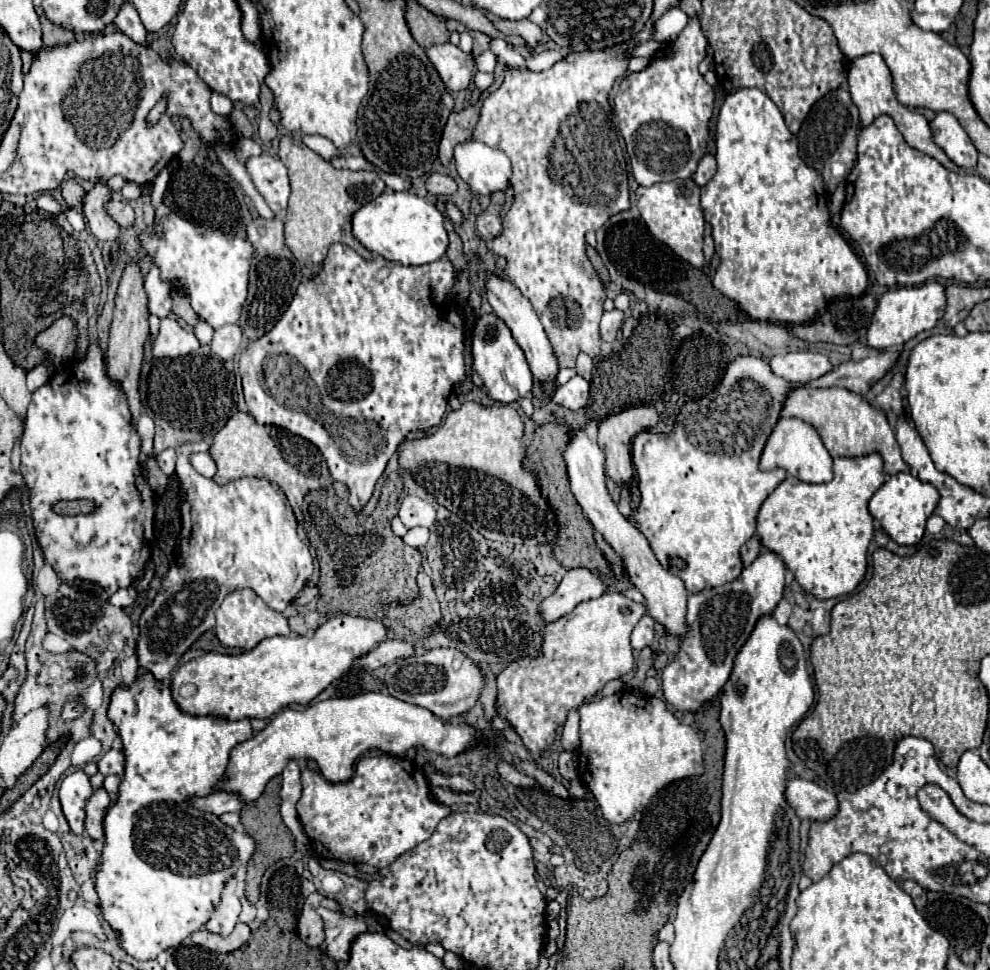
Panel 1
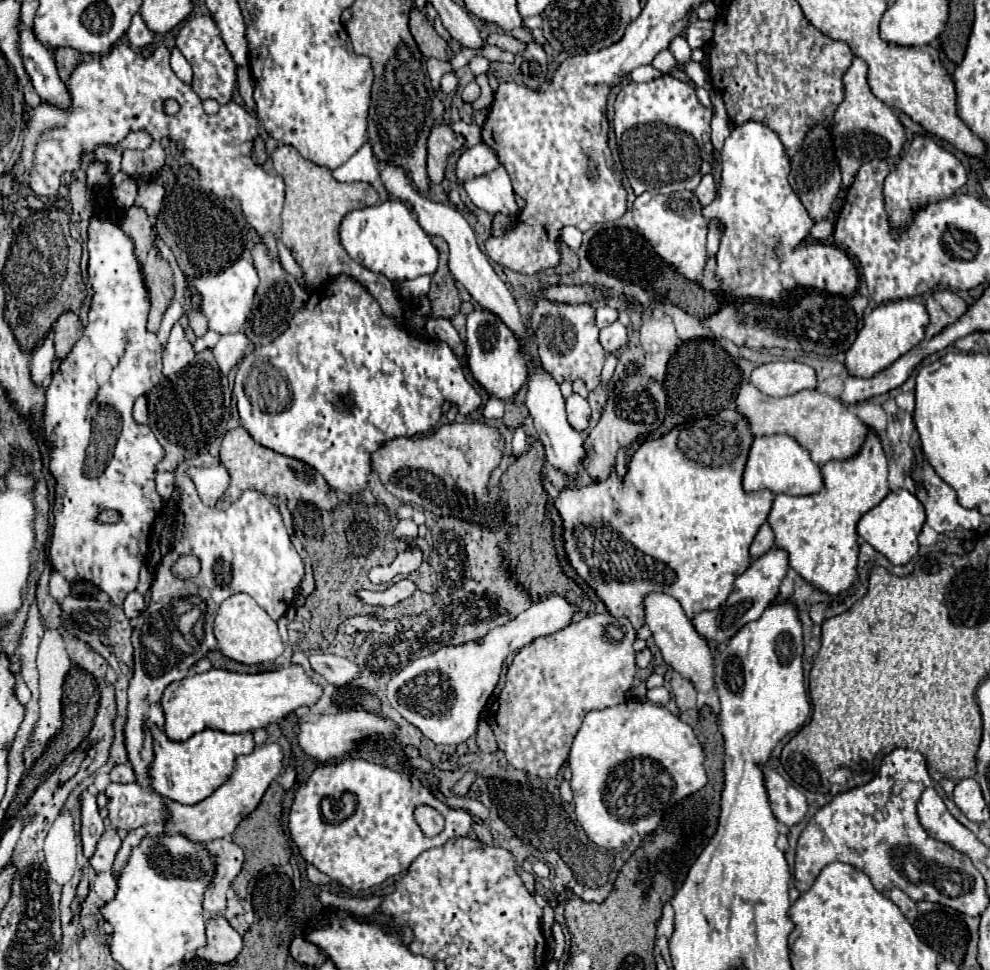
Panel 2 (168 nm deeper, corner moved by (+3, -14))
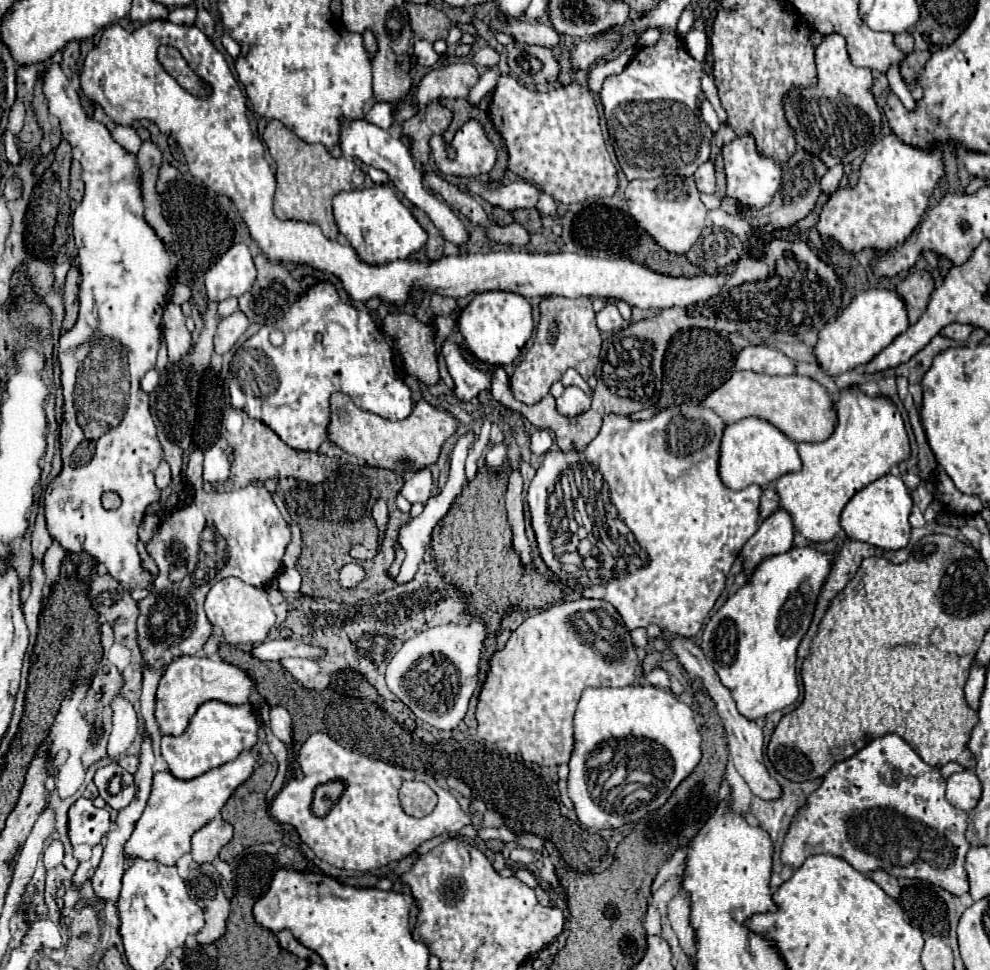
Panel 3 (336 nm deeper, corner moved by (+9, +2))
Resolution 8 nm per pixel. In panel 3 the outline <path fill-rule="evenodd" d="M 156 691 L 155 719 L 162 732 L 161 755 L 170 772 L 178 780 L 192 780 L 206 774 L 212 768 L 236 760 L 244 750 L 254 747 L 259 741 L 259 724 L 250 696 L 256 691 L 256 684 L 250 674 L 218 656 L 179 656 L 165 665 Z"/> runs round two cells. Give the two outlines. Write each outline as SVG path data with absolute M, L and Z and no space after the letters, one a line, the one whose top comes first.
M179 656L165 665L156 691L155 719L162 735L178 736L186 730L190 719L204 702L218 700L230 706L250 703L256 684L250 674L218 656Z
M218 700L204 702L198 707L182 734L161 737L160 753L168 766L167 772L178 780L192 780L192 778L206 774L212 768L218 768L218 766L236 760L244 750L252 749L259 741L260 728L253 707L250 703L230 706Z

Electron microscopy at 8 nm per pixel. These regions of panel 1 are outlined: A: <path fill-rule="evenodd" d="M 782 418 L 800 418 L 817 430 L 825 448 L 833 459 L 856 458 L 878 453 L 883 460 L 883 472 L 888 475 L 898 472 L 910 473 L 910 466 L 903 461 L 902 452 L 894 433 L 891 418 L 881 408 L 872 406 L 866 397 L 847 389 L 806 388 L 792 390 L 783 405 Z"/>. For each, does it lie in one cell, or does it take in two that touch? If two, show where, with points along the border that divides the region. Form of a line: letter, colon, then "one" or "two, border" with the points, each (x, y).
A: one

